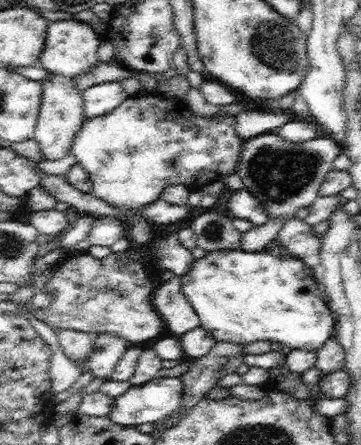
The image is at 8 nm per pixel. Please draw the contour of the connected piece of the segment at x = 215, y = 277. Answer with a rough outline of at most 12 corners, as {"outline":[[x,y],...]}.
{"outline":[[209,252],[181,279],[218,341],[318,351],[337,317],[294,255]]}

